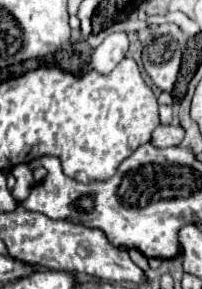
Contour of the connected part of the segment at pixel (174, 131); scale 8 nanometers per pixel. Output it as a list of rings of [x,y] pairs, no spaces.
[[[159,124],[153,132],[153,138],[151,138],[151,144],[155,144],[155,148],[169,148],[169,146],[179,146],[181,140],[183,140],[183,128],[181,126],[165,126],[165,124]]]

